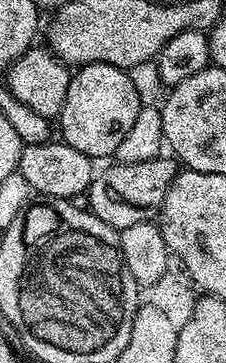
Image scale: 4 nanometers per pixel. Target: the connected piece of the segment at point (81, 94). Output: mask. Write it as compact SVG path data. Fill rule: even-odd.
M112 65L76 68L65 95L65 107L57 118L57 124L63 128L62 140L89 158L110 158L121 147L121 139L133 127L141 107L139 89L131 77L134 76L128 70Z

